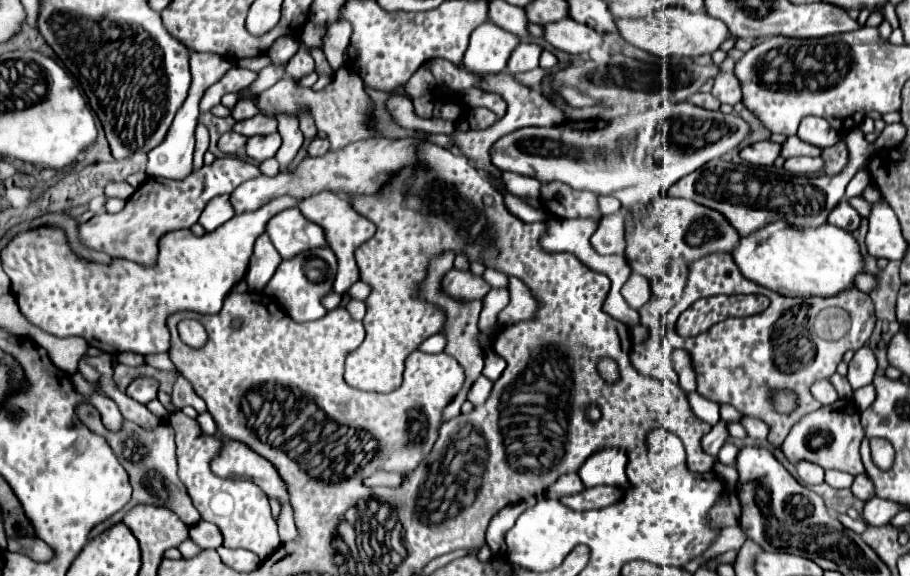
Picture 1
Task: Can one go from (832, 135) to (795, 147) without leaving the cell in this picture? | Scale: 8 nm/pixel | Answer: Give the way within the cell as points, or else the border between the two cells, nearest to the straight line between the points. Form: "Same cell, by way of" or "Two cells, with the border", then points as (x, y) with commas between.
Two cells, with the border (797, 135), (798, 138), (800, 138), (800, 140), (803, 140), (804, 142), (809, 142), (814, 146), (822, 147), (823, 149)

